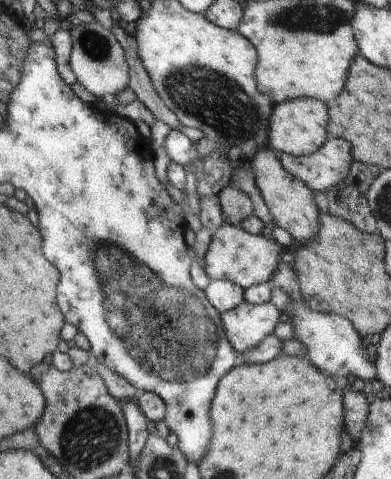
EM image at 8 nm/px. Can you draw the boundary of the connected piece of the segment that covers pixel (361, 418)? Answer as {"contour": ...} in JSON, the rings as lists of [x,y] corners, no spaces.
{"contour":[[[352,388],[342,390],[342,392],[346,430],[354,438],[354,444],[358,446],[358,438],[361,437],[369,415],[369,403],[363,392],[354,391]]]}

